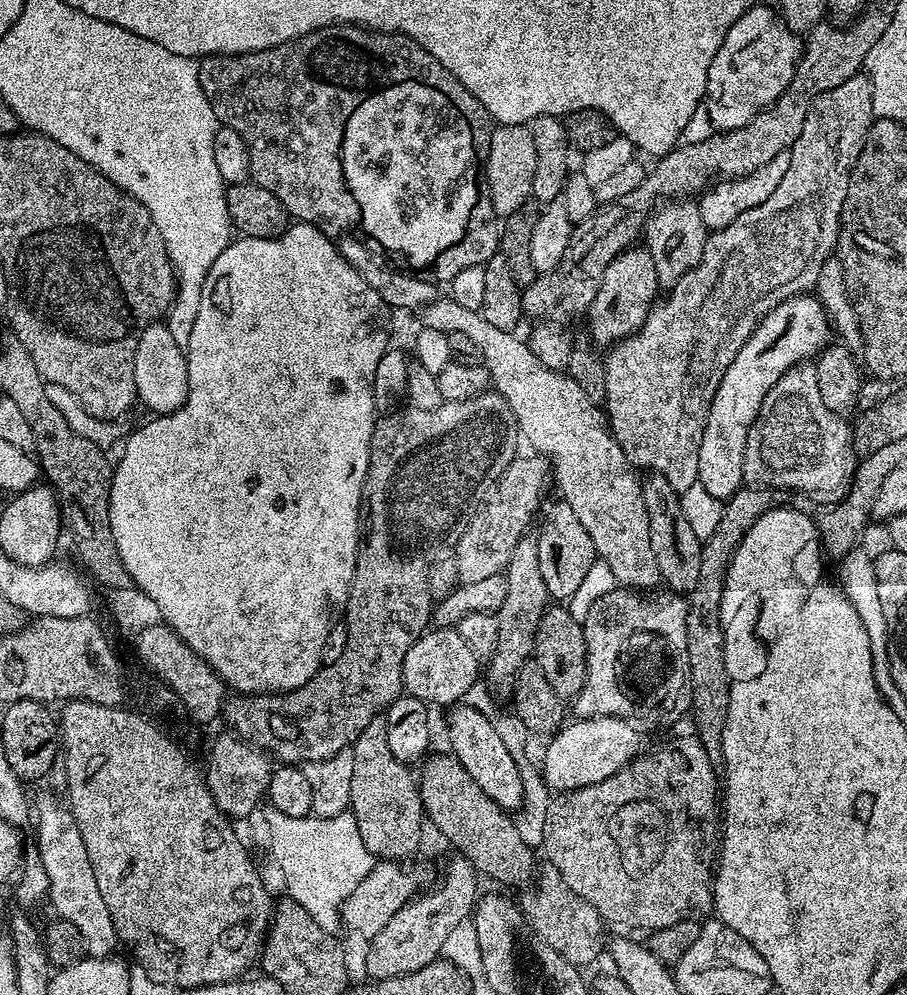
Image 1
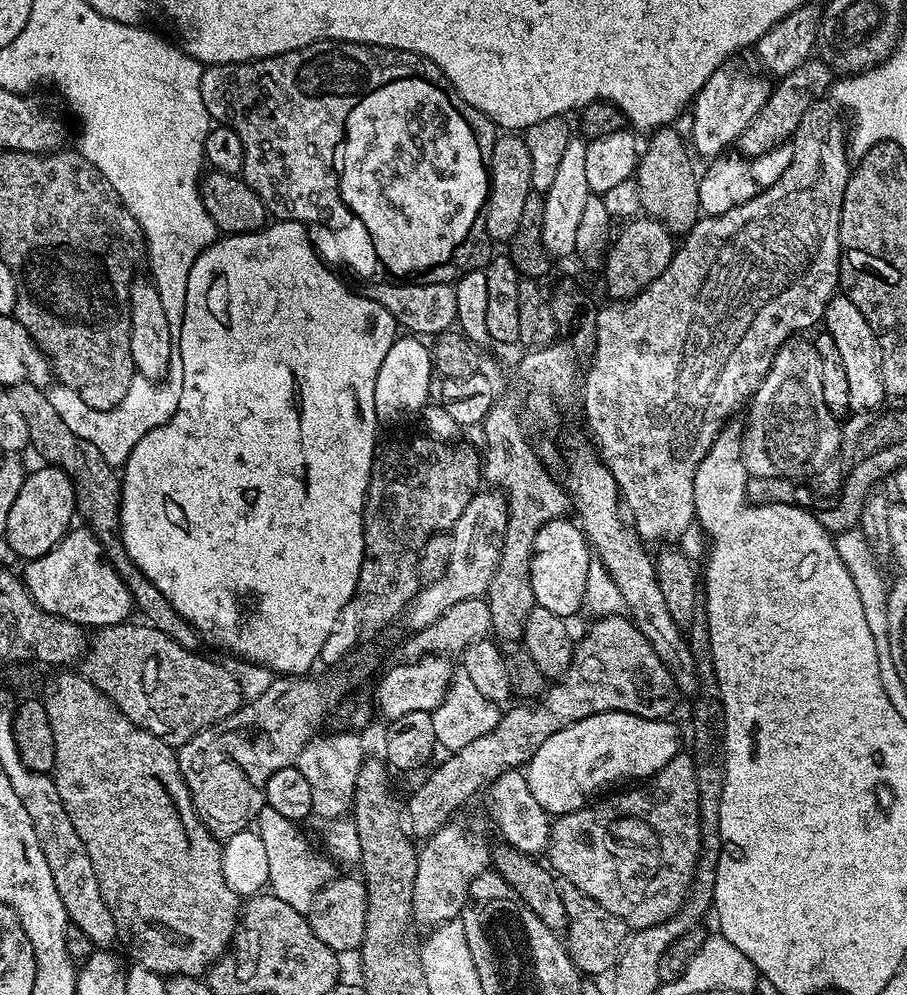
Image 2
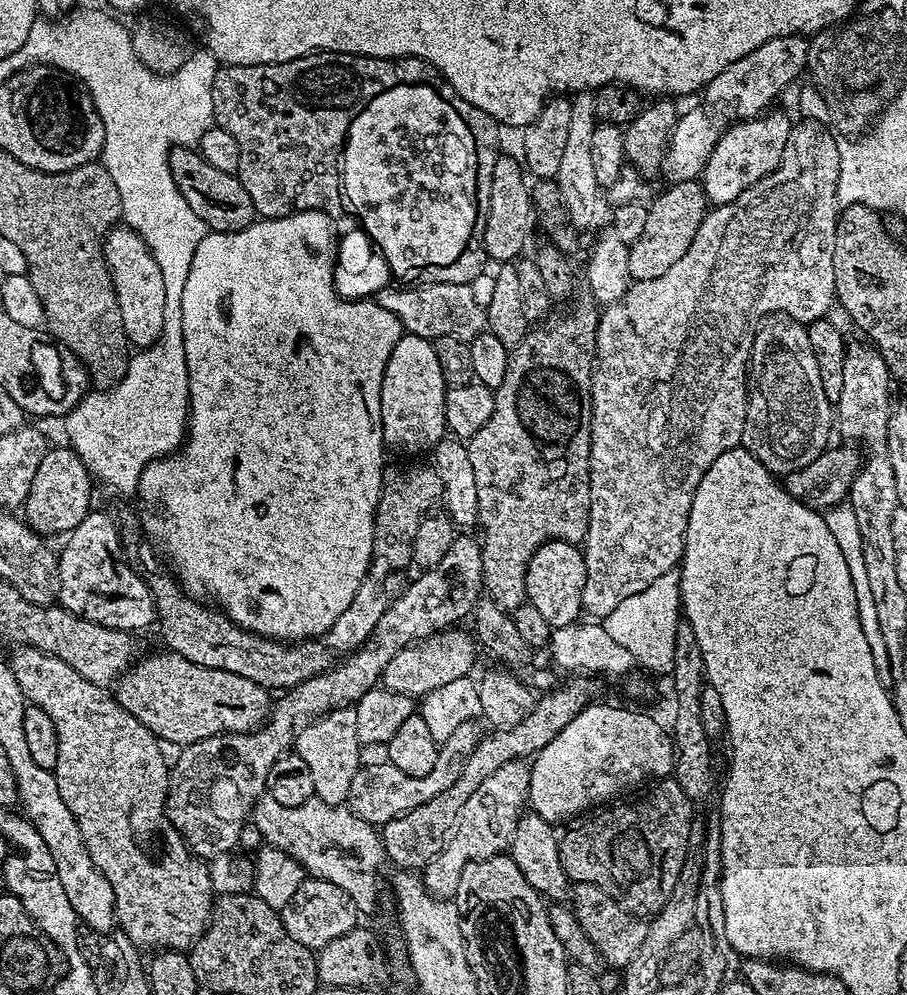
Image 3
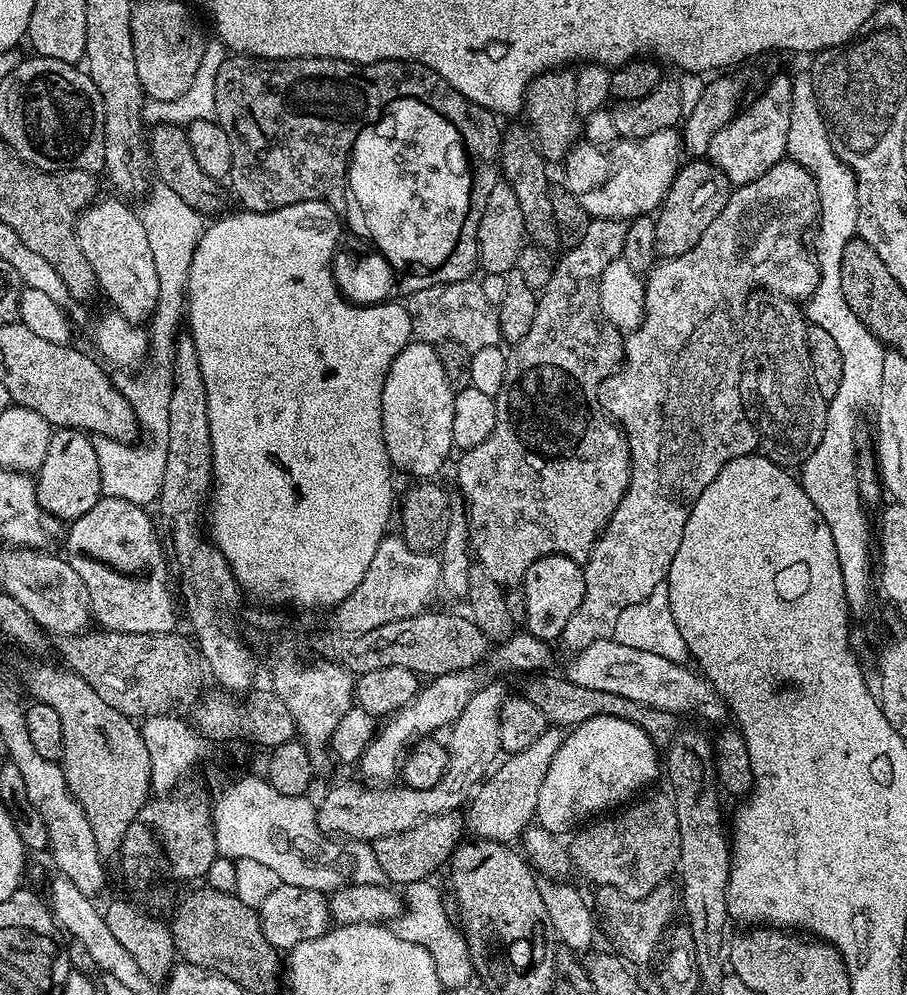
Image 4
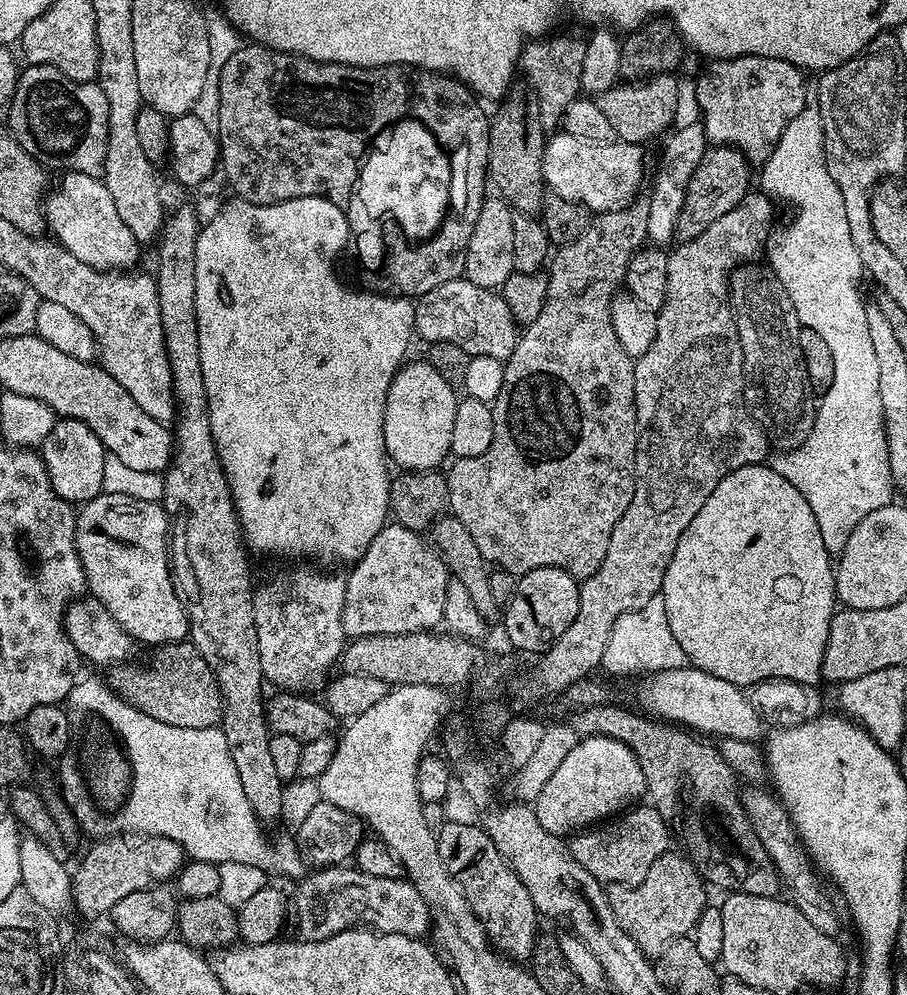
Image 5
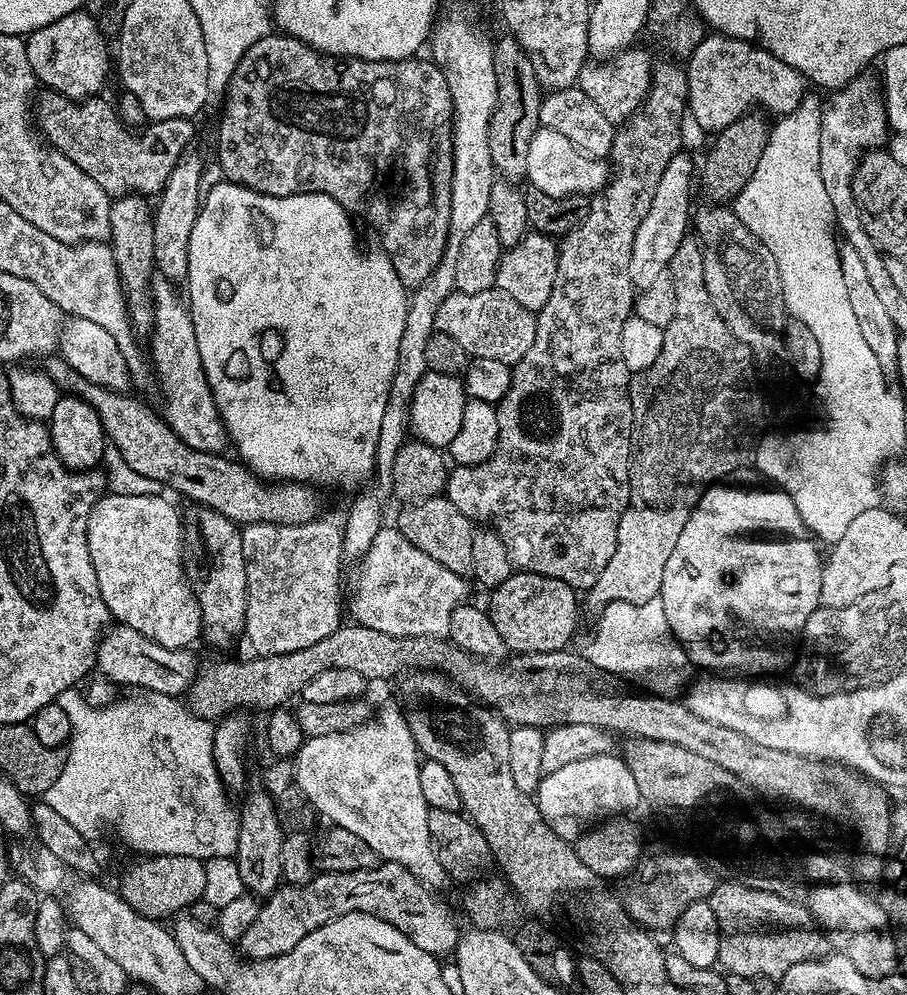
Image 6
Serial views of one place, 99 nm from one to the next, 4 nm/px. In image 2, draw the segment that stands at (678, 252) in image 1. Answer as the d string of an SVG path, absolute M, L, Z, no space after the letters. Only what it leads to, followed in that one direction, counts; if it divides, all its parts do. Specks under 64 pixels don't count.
M665 126L651 133L649 140L652 141L649 142L648 148L646 144L641 151L640 163L636 166L634 178L638 182L638 194L642 194L640 206L643 215L662 222L673 234L686 234L696 224L700 212L698 202L700 181L697 173L692 173L693 157L689 149L686 144L684 149L684 144L674 129L675 127Z

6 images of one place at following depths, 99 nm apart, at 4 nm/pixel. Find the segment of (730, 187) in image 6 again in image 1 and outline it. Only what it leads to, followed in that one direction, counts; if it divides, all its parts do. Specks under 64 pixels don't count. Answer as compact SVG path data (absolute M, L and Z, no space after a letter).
M633 246L619 252L616 260L606 266L606 274L602 274L602 286L598 286L598 294L586 313L588 328L592 331L591 343L596 346L615 346L635 334L652 313L658 300L656 292L660 291L654 258L647 247Z

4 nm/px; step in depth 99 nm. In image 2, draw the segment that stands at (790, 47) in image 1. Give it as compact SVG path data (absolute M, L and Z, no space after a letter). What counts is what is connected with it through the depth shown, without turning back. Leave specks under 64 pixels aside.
M722 66L702 86L702 90L694 97L691 105L692 112L692 144L696 147L695 155L715 158L725 150L731 149L736 143L736 139L750 126L754 114L762 110L770 91L770 84L767 79L759 80L756 76L751 76L748 72L743 72L740 68L728 68Z

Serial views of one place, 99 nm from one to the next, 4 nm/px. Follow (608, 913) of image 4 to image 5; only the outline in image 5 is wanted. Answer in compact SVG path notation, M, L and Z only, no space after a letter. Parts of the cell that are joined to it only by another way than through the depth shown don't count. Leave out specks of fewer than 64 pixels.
M675 850L661 854L640 884L610 884L606 891L614 918L618 918L622 930L626 930L626 934L638 942L638 950L649 958L662 954L662 950L666 950L666 945L674 942L674 938L689 935L710 900L703 877L696 872L687 855L680 853L679 856Z

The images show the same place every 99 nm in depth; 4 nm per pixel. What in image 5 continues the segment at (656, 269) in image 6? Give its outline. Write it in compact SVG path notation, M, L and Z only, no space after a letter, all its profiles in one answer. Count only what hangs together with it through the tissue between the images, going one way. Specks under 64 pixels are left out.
M700 122L679 125L663 137L662 143L664 143L664 149L661 150L660 161L656 164L652 193L647 193L646 196L648 202L646 230L648 240L656 246L668 246L673 243L676 236L676 223L682 214L682 206L686 202L686 190L690 186L690 178L694 170L698 170L698 162L702 162L702 154L710 146L704 133L704 125Z

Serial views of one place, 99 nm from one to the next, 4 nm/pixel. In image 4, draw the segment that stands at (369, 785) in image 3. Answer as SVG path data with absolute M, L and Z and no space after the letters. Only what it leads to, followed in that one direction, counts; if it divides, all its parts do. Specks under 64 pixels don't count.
M500 684L477 687L470 702L466 702L466 710L462 710L462 714L458 714L458 718L450 725L448 740L446 739L448 765L446 774L437 785L425 790L414 790L403 784L340 784L334 787L322 802L319 801L317 827L330 836L371 842L380 837L393 836L395 833L413 829L414 826L421 825L426 818L463 809L501 759L500 711L509 695L509 689L504 689Z

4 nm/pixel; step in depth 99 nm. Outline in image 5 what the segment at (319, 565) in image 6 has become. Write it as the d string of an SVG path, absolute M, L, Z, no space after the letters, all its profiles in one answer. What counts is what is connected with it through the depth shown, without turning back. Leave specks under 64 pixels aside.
M280 568L265 584L257 583L252 593L252 605L254 606L254 626L258 634L258 658L262 662L262 674L265 681L270 685L277 684L275 687L280 690L289 692L298 692L301 694L311 693L311 688L323 689L326 684L324 671L331 664L335 665L340 659L340 653L346 647L346 637L344 635L344 627L342 626L342 610L346 602L346 580L343 575L331 576L328 572L319 572L316 568Z

